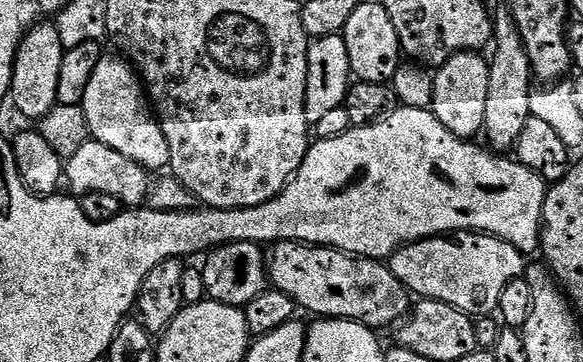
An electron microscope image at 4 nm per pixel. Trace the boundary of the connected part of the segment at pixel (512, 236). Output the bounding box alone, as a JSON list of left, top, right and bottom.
[178,106,546,260]

